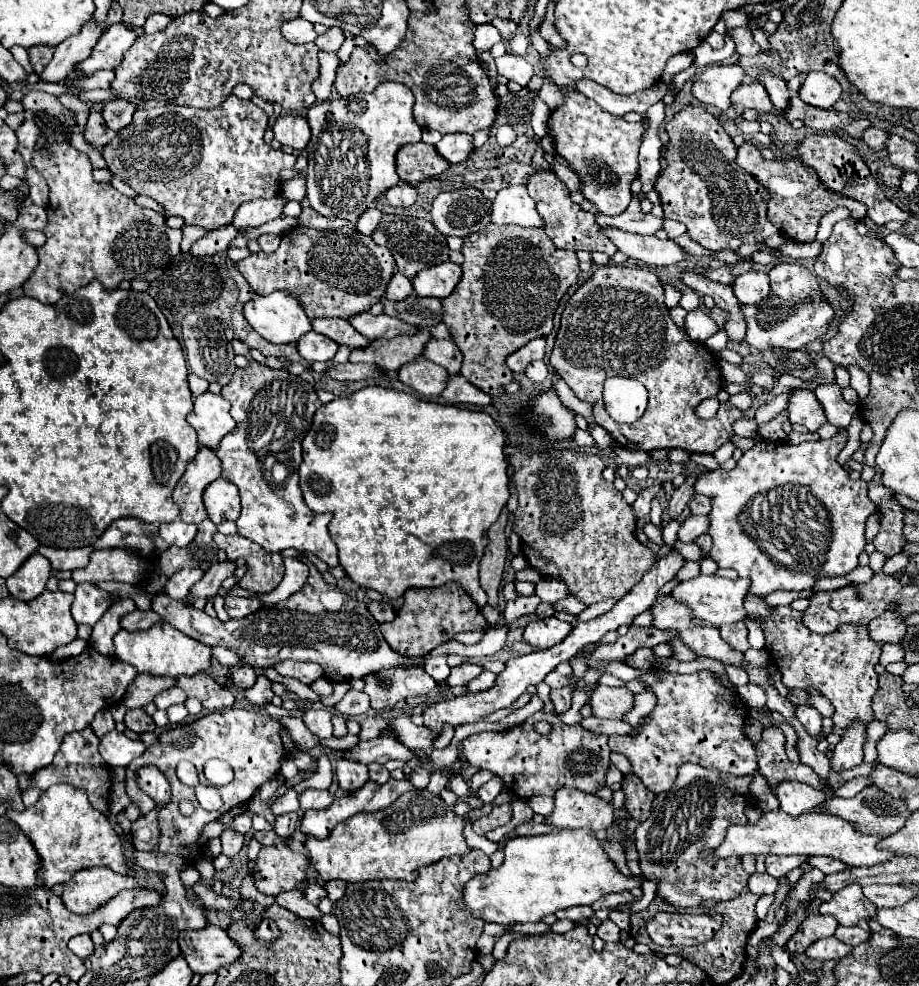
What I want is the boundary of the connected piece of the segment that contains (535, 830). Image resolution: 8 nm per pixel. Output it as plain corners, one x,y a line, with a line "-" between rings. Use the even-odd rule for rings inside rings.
535,821
521,823
521,825
517,827
517,833
519,833
519,835
543,835
543,833
549,833
549,831
551,831
551,827
539,825
539,823
535,823

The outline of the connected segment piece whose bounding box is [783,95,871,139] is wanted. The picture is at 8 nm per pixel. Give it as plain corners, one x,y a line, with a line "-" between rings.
797,95
789,101
789,109
783,115
787,121
795,121
801,119
805,123
805,127
813,129
813,131
821,131
821,133
837,133
843,131
855,139
861,139
863,131
867,127
871,127
871,123
867,119
853,119
847,113
837,113
835,109
817,109
811,105
805,105

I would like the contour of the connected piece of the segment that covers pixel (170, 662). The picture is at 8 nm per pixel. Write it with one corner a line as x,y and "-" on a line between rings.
157,623
145,631
117,631
115,637
115,655
121,661
127,661
137,667
139,673
151,673
151,675
195,675
211,665
211,649
201,645
199,641
193,641
191,637
183,635
181,631
173,629
169,623

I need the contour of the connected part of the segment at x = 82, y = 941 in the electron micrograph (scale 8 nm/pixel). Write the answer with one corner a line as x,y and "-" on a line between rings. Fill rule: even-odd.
75,935
71,941
69,941
69,949
79,957
79,959
85,959
93,953
93,941
89,935

